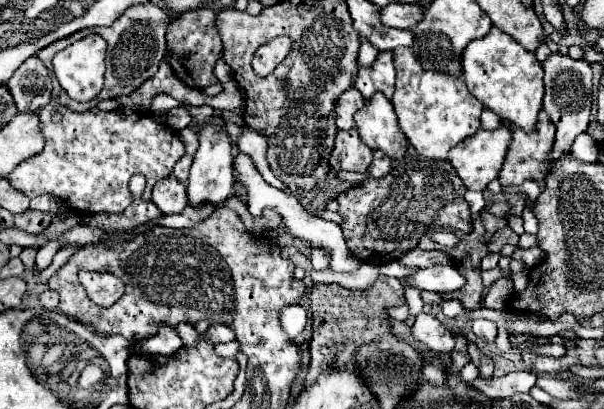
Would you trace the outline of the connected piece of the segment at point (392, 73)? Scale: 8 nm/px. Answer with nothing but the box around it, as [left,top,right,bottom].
[354,51,396,99]

